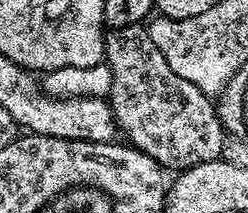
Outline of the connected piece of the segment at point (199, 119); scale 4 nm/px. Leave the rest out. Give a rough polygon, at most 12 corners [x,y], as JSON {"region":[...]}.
{"region":[[146,24],[108,28],[109,104],[126,144],[167,171],[220,160],[208,94]]}

